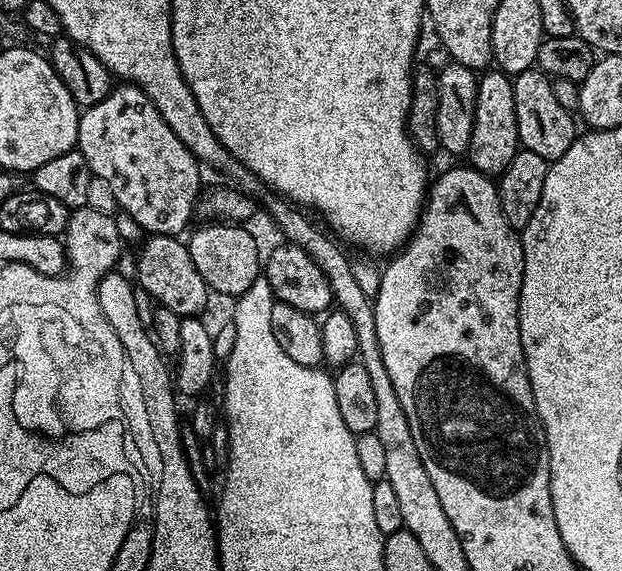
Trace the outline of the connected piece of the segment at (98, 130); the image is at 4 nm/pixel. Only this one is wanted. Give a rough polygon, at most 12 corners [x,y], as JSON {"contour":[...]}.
{"contour":[[136,87],[79,118],[80,153],[144,234],[182,234],[201,165]]}

